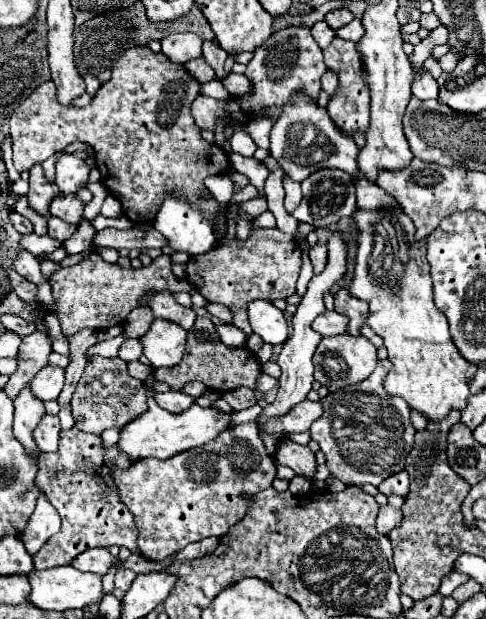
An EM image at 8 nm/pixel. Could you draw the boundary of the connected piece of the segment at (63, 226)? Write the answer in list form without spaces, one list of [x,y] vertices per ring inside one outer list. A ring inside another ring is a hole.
[[[53,218],[53,220],[49,220],[49,224],[47,224],[47,236],[51,236],[53,240],[59,240],[59,242],[65,242],[65,240],[75,232],[75,228],[77,228],[77,226],[67,224],[67,222],[63,222],[61,218]]]

